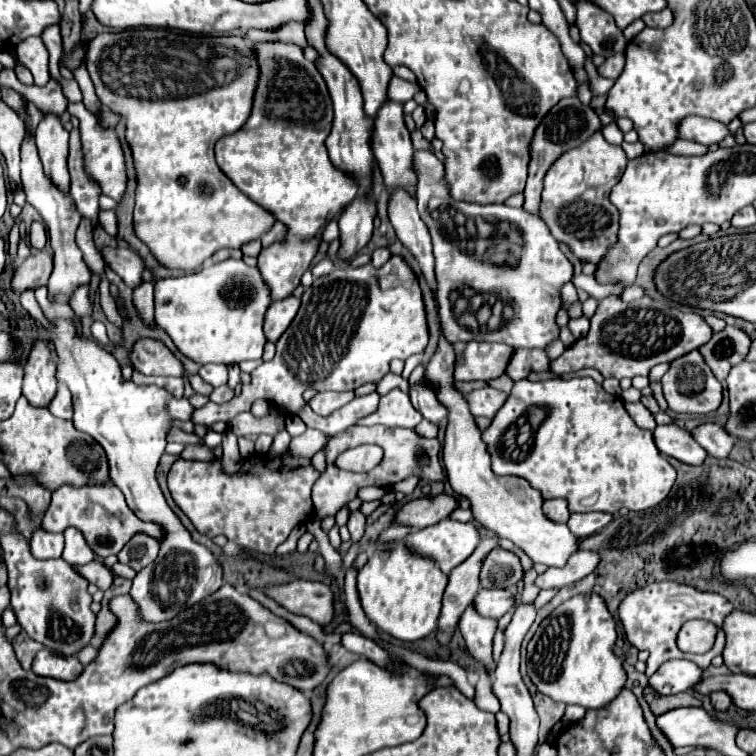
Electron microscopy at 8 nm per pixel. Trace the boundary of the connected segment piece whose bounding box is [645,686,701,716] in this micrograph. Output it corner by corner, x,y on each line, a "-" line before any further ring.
651,686
645,688
645,698
647,698
655,716
661,716
661,714
665,714
669,710
675,710
675,708
681,708
681,706
701,706
701,700
693,698
687,692
673,694
673,696
661,696

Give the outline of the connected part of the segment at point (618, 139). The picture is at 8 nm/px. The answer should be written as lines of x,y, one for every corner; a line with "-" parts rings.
615,122
609,124
609,126
603,126
603,128
601,128
601,134
605,136
605,140
607,140
609,144
621,144
621,142
623,142
623,132
617,128

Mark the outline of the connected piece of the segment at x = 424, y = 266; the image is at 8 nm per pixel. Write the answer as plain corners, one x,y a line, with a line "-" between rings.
397,188
389,198
389,220
397,232
397,238
417,258
429,286
435,290
431,236
427,232
427,226
419,218
415,196
411,196
403,188

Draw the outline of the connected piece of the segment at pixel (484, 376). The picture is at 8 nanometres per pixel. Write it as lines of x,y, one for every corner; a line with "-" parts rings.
463,342
453,344
455,348
455,380
491,380
505,372
507,360
513,348
507,344
491,342
469,342
463,350

